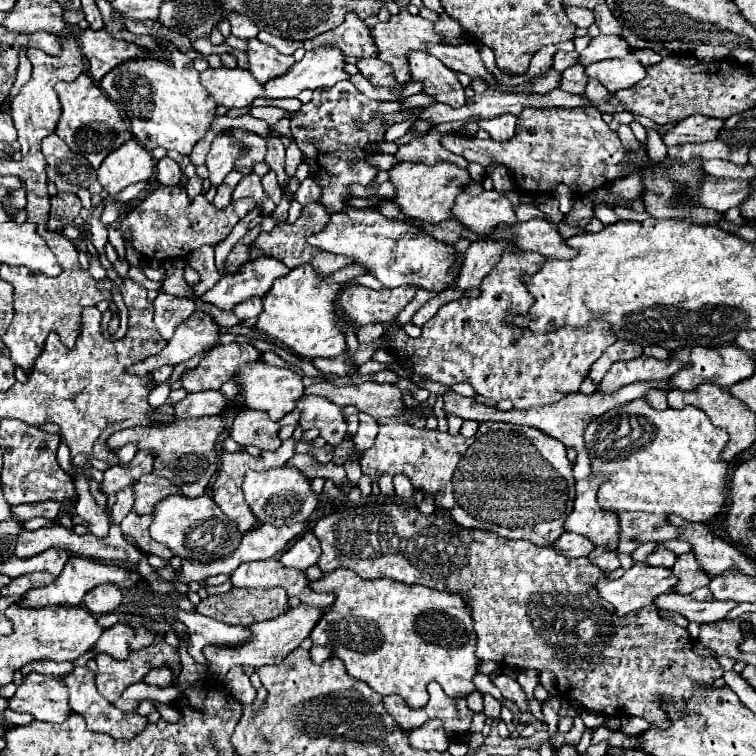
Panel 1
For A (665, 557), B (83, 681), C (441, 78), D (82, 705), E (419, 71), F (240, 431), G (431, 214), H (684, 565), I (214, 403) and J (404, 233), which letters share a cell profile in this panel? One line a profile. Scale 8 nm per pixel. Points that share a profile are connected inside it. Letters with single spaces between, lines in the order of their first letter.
A
B D
C E
F
G
H
I
J

